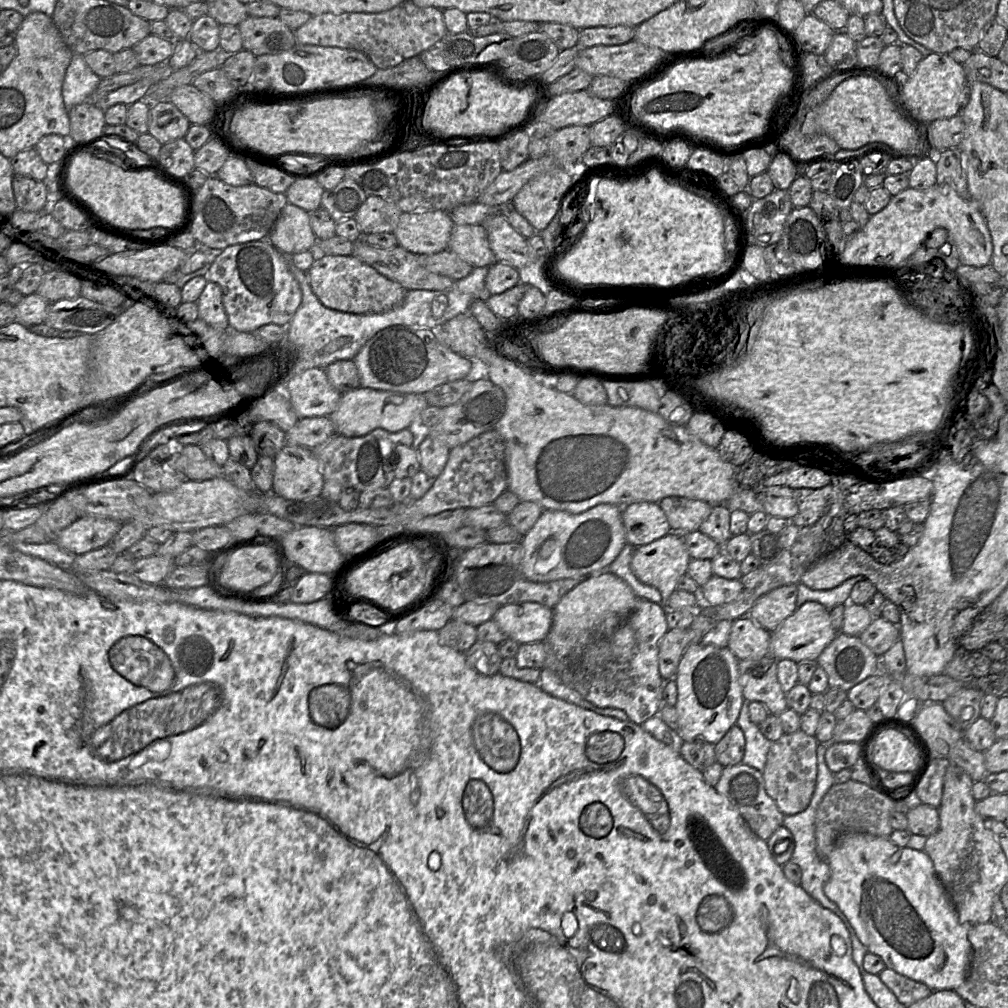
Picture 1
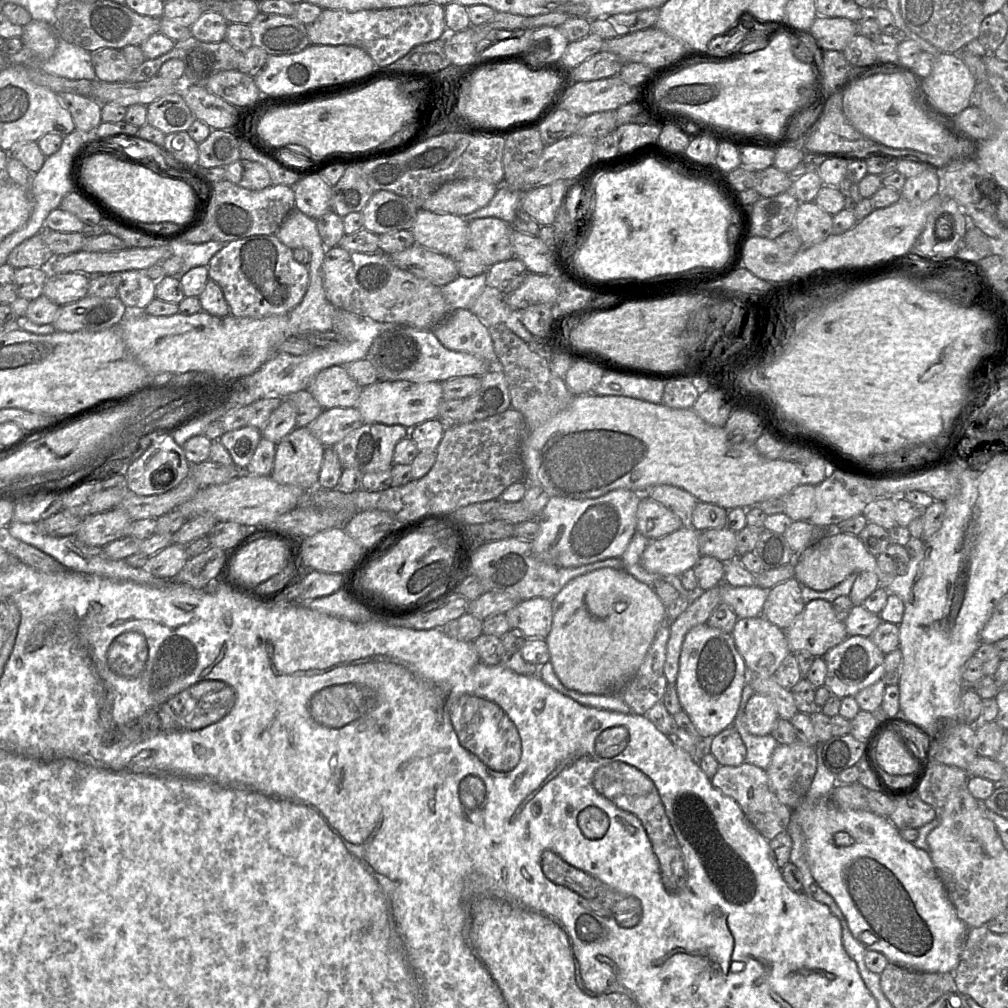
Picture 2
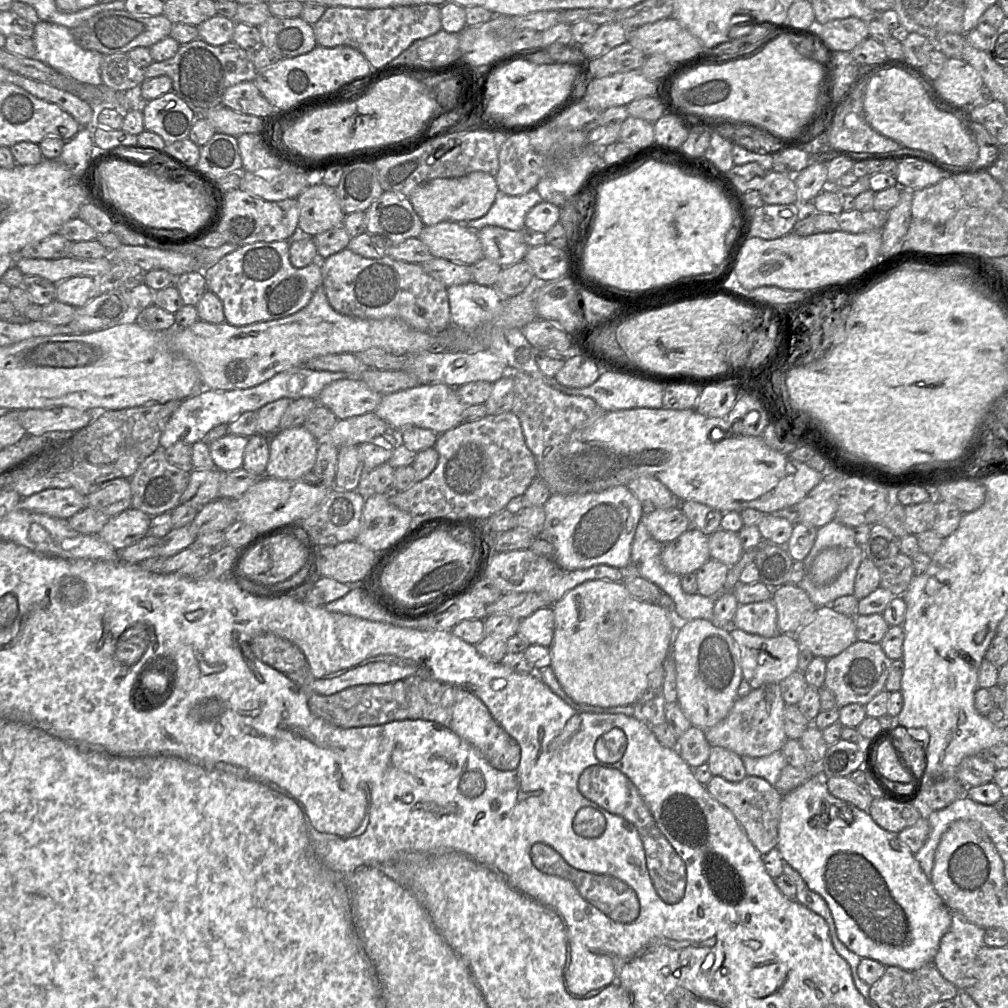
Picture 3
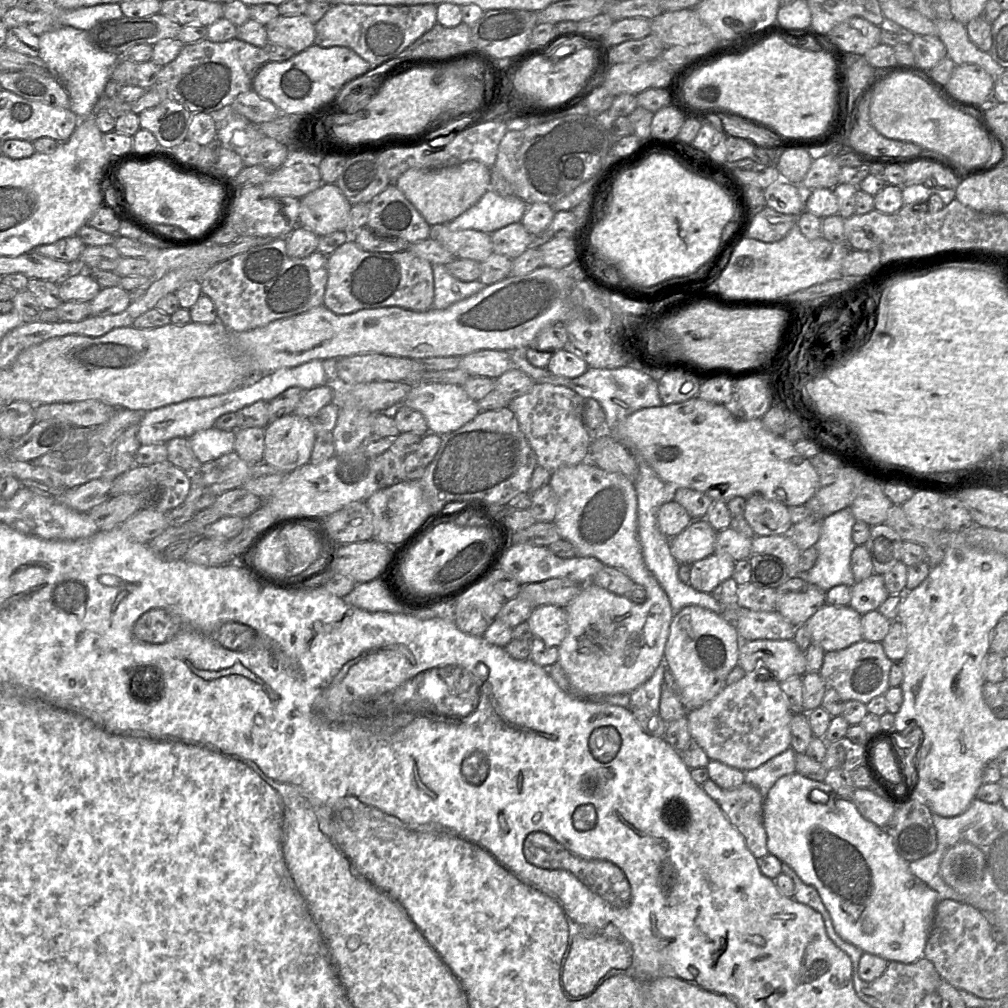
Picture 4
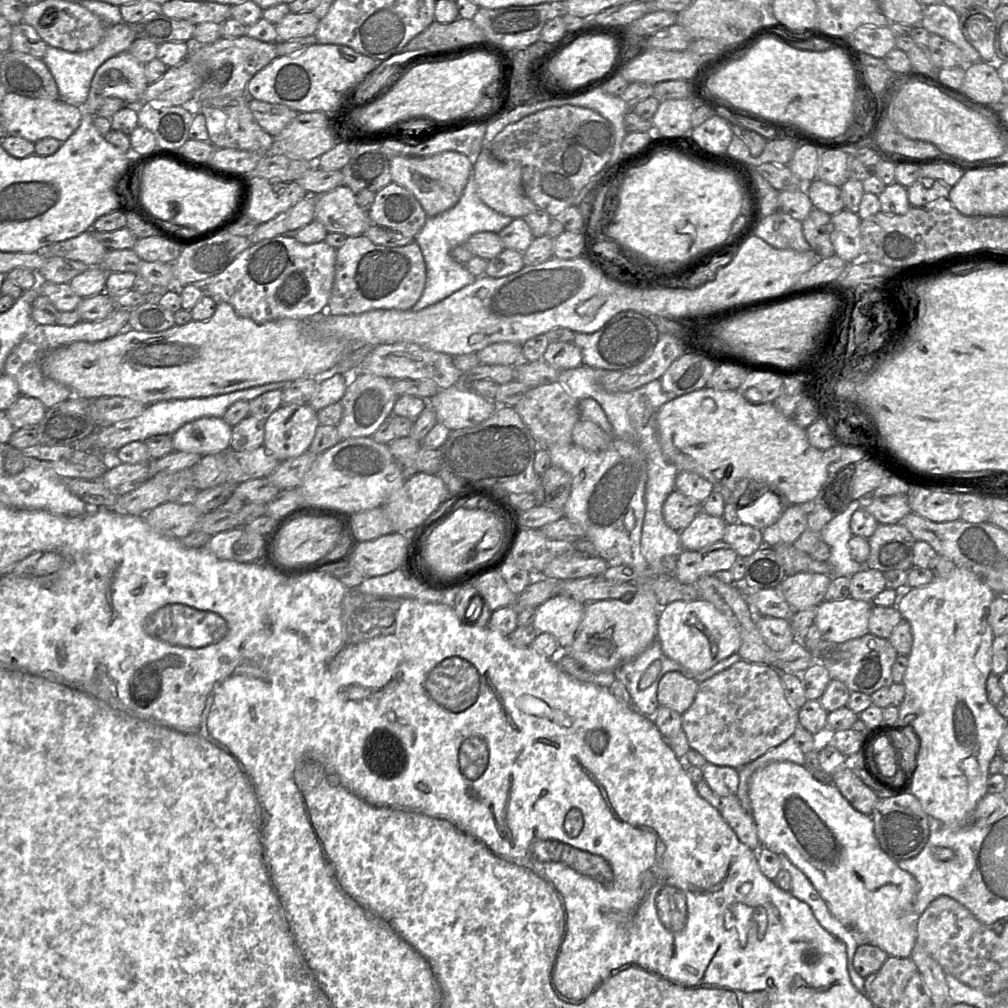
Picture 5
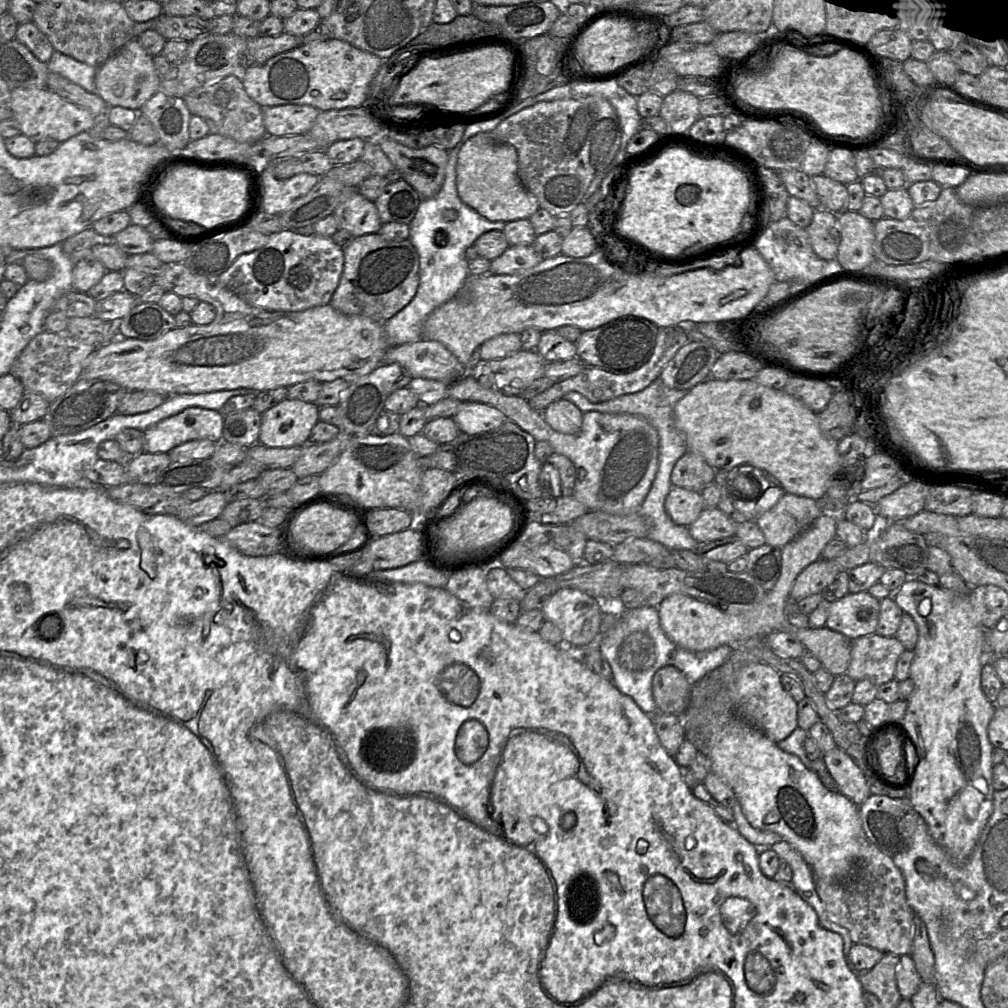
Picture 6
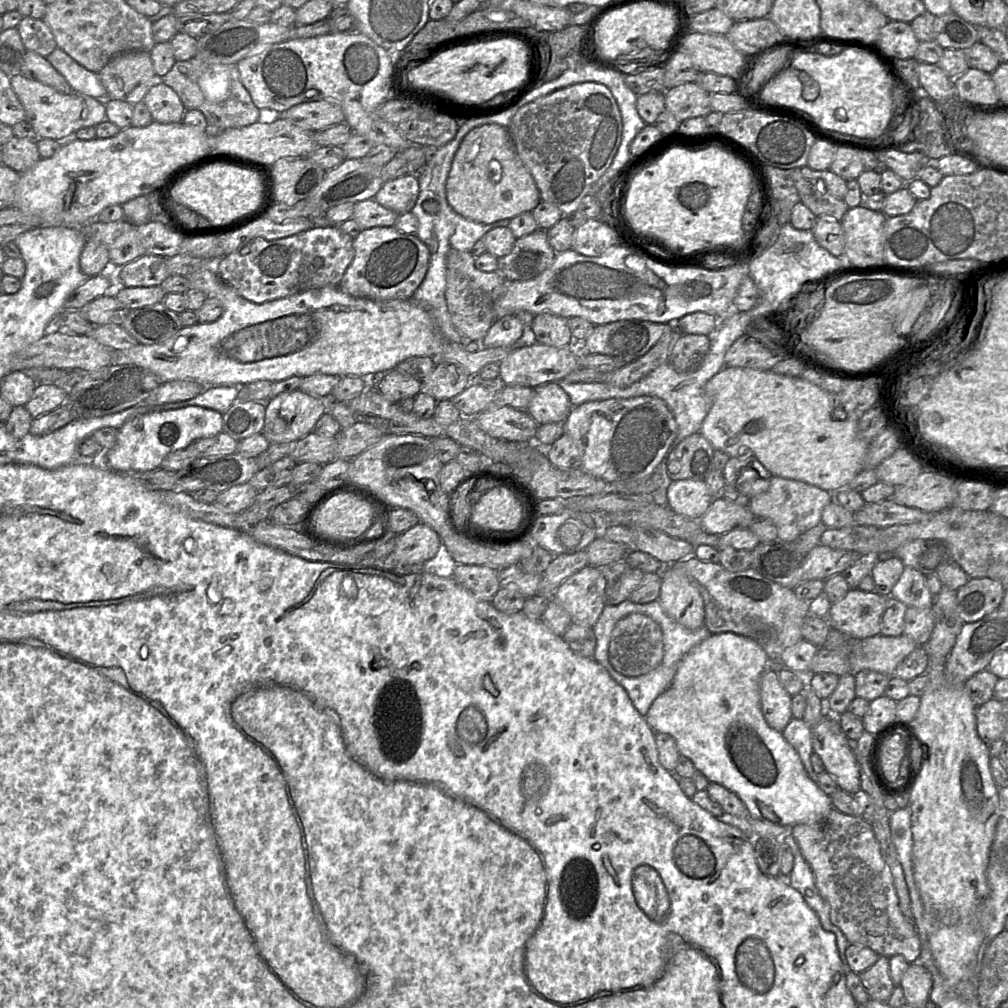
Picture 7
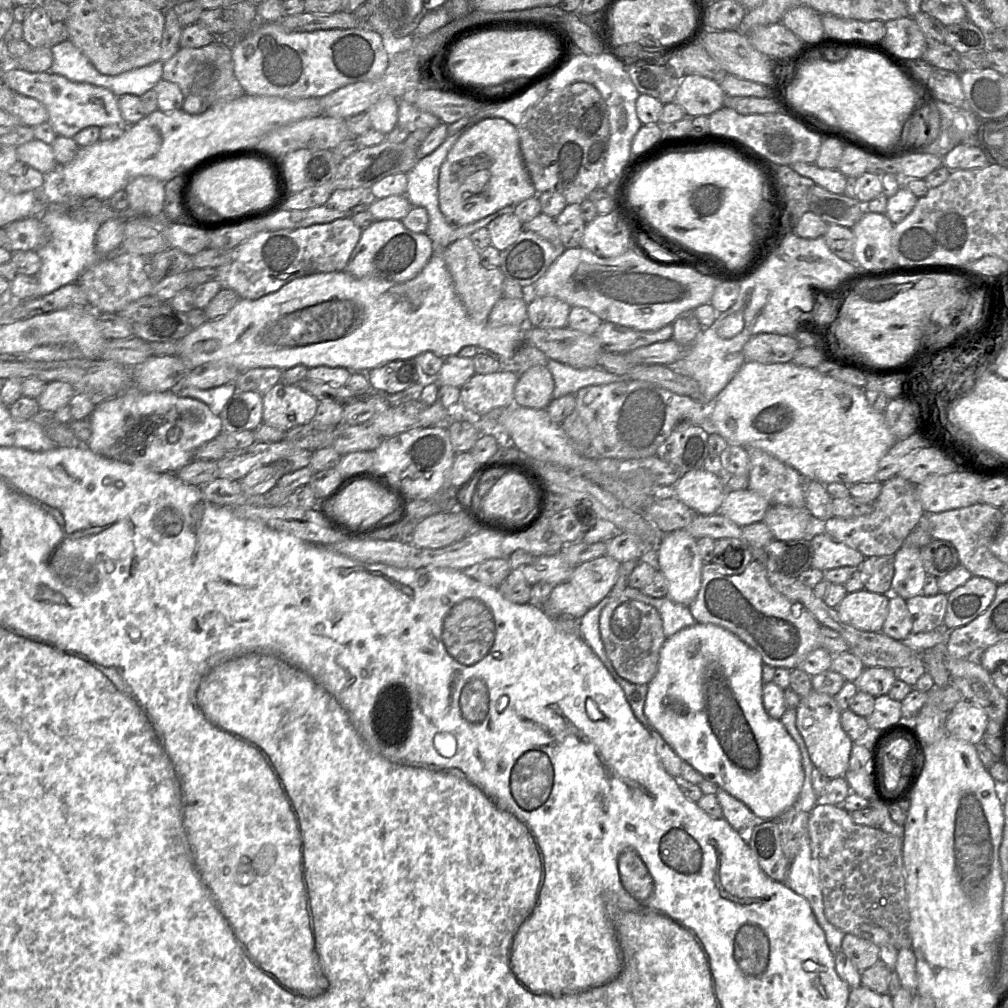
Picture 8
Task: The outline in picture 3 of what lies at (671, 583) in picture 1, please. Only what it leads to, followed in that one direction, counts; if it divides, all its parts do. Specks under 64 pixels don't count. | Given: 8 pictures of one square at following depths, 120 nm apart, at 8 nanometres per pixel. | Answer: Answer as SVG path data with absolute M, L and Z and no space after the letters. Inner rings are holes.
M696 528L663 544L661 552L665 568L680 576L697 571L709 559L709 536Z

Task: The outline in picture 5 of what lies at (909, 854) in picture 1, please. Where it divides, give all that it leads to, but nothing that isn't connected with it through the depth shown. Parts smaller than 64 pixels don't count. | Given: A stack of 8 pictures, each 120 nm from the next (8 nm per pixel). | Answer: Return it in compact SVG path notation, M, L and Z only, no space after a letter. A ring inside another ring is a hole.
M787 761L758 769L749 782L749 799L761 847L787 856L809 879L832 915L856 930L865 943L881 948L889 956L911 956L920 917L913 910L918 882L881 849L870 815L854 809L834 784L820 783L804 766Z

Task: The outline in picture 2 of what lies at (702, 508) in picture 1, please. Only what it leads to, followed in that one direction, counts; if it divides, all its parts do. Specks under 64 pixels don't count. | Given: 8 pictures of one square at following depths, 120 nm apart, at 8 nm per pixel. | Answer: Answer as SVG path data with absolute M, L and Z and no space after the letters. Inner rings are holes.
M662 484L647 489L643 497L649 497L671 509L685 524L690 525L690 518L698 499L677 486Z

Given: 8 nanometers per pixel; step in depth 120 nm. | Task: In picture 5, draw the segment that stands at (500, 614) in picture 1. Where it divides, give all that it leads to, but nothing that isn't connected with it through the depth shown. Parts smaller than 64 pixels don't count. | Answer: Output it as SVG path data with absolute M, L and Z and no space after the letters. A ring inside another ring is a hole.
M554 595L536 608L533 626L538 633L553 635L568 650L582 621L585 605L566 595Z

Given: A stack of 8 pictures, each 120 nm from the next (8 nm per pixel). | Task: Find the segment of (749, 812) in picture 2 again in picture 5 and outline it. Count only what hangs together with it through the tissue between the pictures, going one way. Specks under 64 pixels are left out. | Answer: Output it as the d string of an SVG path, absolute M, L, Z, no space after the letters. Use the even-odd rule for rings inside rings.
M704 780L694 785L698 794L718 810L739 840L751 850L758 852L761 845L754 818L742 807L738 797L718 796Z

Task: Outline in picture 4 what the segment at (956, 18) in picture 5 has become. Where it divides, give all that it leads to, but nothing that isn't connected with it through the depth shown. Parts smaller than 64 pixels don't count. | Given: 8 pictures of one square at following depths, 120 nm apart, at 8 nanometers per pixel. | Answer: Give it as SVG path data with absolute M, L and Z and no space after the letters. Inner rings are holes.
M939 19L934 21L937 36L944 43L947 56L955 65L977 64L993 78L1001 75L1005 68L997 63L989 52L979 49L969 38L966 27L956 19Z

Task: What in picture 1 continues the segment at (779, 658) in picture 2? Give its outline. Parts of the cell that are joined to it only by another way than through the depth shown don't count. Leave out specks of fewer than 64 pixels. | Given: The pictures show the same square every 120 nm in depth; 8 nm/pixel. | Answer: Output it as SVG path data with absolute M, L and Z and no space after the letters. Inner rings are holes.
M749 615L733 621L727 647L738 660L760 659L770 655L770 634Z

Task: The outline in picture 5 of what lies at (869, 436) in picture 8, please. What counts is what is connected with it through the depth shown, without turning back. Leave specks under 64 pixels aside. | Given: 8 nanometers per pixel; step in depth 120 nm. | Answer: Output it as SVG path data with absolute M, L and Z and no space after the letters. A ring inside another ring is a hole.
M706 386L700 390L676 397L664 404L658 410L656 415L656 427L662 451L665 457L678 468L678 472L694 472L710 481L715 486L715 489L721 486L734 488L735 483L739 480L749 479L752 481L766 483L767 485L775 488L789 504L802 504L815 499L830 477L823 460L823 451L815 448L809 443L806 435L806 429L799 427L789 418L785 417L775 407L773 402L754 405L748 402L737 390L716 390Z

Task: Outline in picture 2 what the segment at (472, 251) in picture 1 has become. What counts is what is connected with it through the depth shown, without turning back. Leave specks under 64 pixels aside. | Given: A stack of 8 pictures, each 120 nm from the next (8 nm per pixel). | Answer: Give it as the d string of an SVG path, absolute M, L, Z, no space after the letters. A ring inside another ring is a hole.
M478 218L469 223L469 248L475 250L488 267L514 258L512 227L498 218Z

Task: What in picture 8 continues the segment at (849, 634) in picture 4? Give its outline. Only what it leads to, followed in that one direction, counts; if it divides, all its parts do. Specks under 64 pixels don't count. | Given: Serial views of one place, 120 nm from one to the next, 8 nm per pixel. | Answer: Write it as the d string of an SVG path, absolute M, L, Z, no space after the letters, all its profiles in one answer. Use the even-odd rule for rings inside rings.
M861 590L847 593L835 609L842 622L858 630L881 632L889 601L889 594Z

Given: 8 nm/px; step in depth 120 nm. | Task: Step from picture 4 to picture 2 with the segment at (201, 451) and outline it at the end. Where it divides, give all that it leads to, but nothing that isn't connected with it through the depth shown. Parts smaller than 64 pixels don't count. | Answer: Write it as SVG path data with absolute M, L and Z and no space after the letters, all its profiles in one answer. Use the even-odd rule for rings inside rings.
M244 426L224 432L218 440L231 455L234 465L245 471L261 438L261 430Z

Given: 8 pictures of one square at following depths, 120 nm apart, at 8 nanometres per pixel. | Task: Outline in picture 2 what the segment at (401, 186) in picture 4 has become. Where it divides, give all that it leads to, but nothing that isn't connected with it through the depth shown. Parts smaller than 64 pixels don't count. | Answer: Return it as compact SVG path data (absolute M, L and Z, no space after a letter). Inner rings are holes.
M479 178L446 182L432 193L420 209L465 216L486 206L498 186Z

